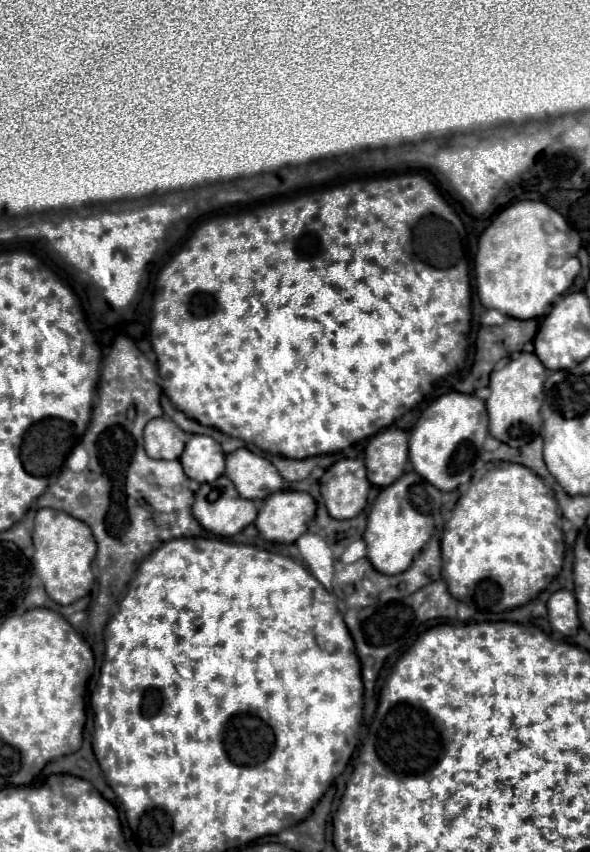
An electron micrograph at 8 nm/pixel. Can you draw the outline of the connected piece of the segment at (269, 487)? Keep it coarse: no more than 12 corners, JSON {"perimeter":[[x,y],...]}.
{"perimeter":[[247,448],[227,454],[225,476],[241,498],[283,490],[279,470]]}

